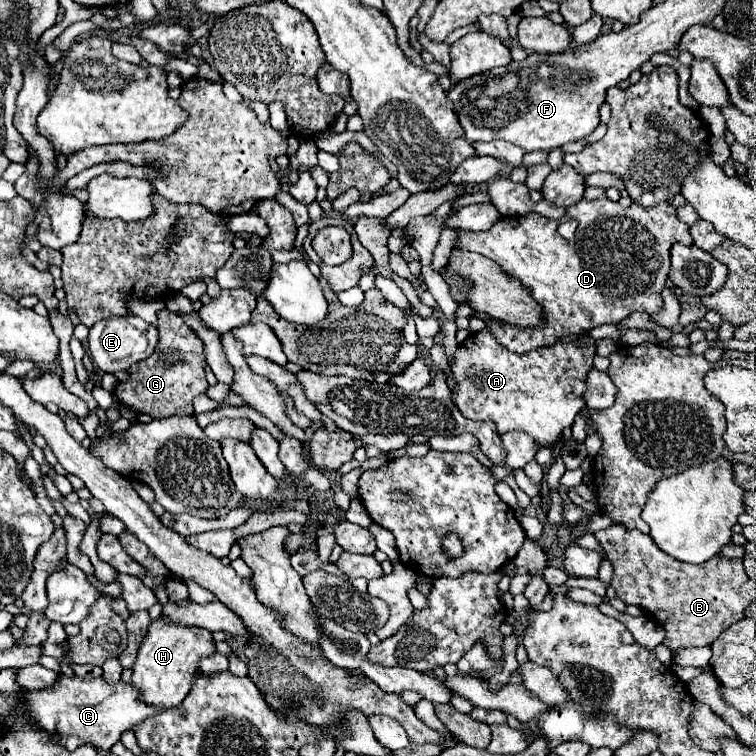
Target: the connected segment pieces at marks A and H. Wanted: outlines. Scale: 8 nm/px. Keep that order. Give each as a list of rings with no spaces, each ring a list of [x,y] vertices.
[[[483,328],[481,332],[469,334],[469,338],[461,342],[453,354],[453,364],[449,368],[457,388],[451,392],[451,398],[459,408],[459,412],[469,420],[491,420],[497,426],[499,434],[519,430],[535,438],[539,446],[553,446],[559,440],[561,430],[571,426],[577,412],[585,408],[581,394],[585,392],[585,376],[593,368],[593,356],[595,356],[595,340],[591,336],[581,336],[581,340],[569,344],[553,344],[537,348],[527,354],[515,354],[499,346],[491,330]]]
[[[165,620],[153,622],[143,640],[143,646],[139,648],[137,662],[133,666],[131,684],[137,686],[139,700],[161,710],[179,706],[191,690],[195,672],[199,670],[199,660],[203,656],[211,656],[213,652],[215,652],[215,646],[209,630],[195,628],[195,626],[193,628],[179,626]]]

